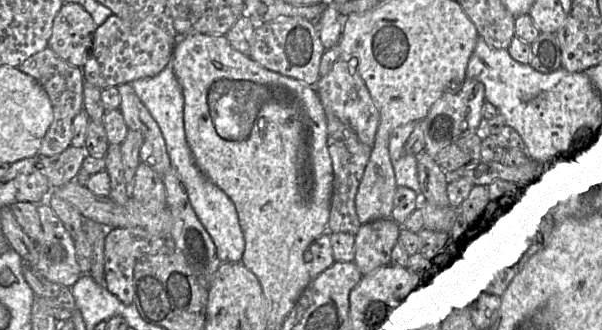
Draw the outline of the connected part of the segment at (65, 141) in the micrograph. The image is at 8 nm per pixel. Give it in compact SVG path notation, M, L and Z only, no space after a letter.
M49 47L32 55L17 68L33 77L43 87L53 109L53 121L42 140L38 154L51 157L62 153L71 145L73 120L83 110L84 77L81 68L67 63Z

